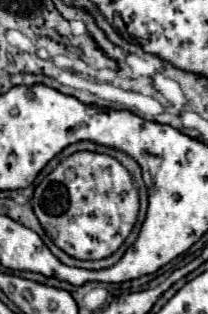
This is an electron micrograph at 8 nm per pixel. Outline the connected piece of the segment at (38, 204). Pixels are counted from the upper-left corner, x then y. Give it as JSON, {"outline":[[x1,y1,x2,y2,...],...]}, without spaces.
{"outline":[[80,151,60,161,60,165,42,179,32,197,32,209,46,235,74,259,110,257,130,235,139,213,139,194,130,173,110,155]]}

